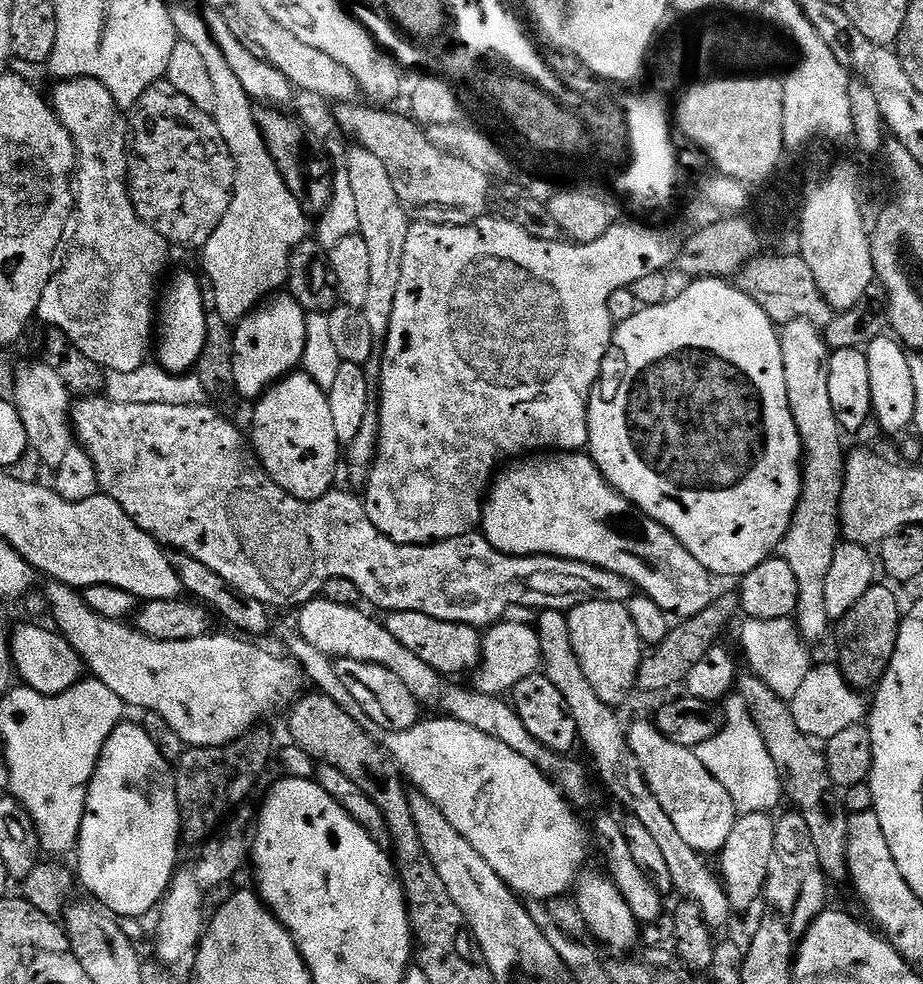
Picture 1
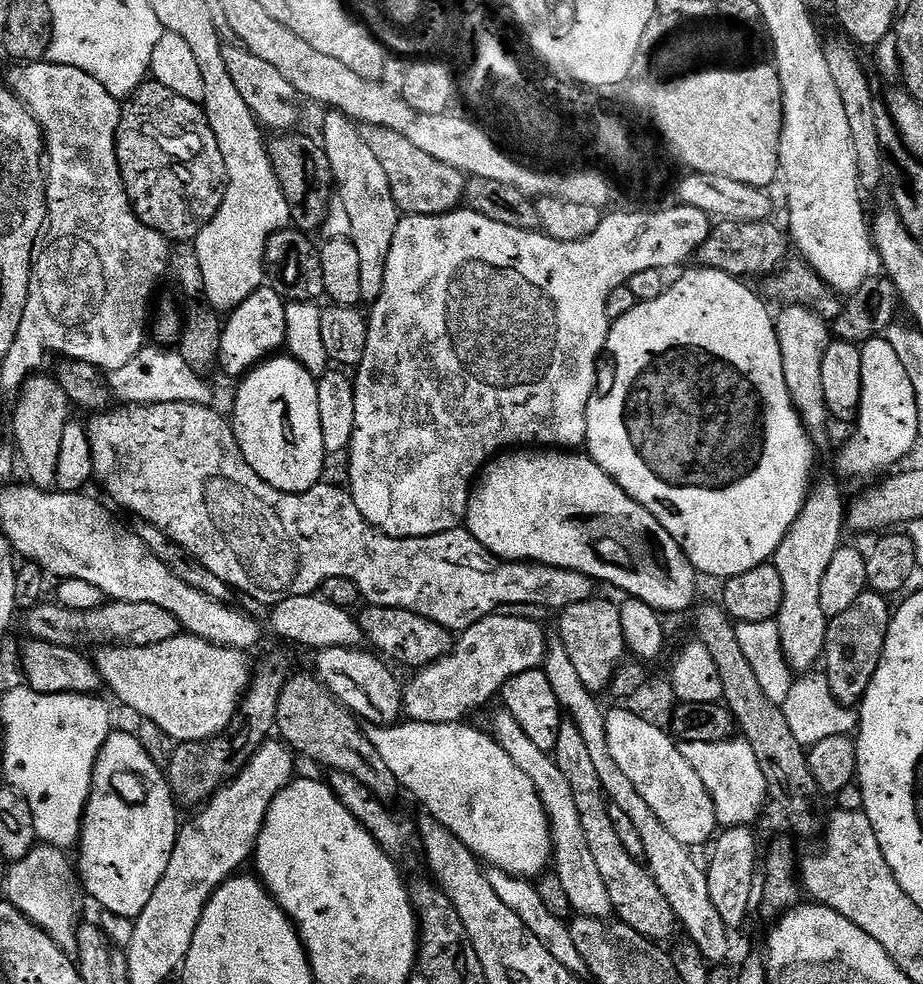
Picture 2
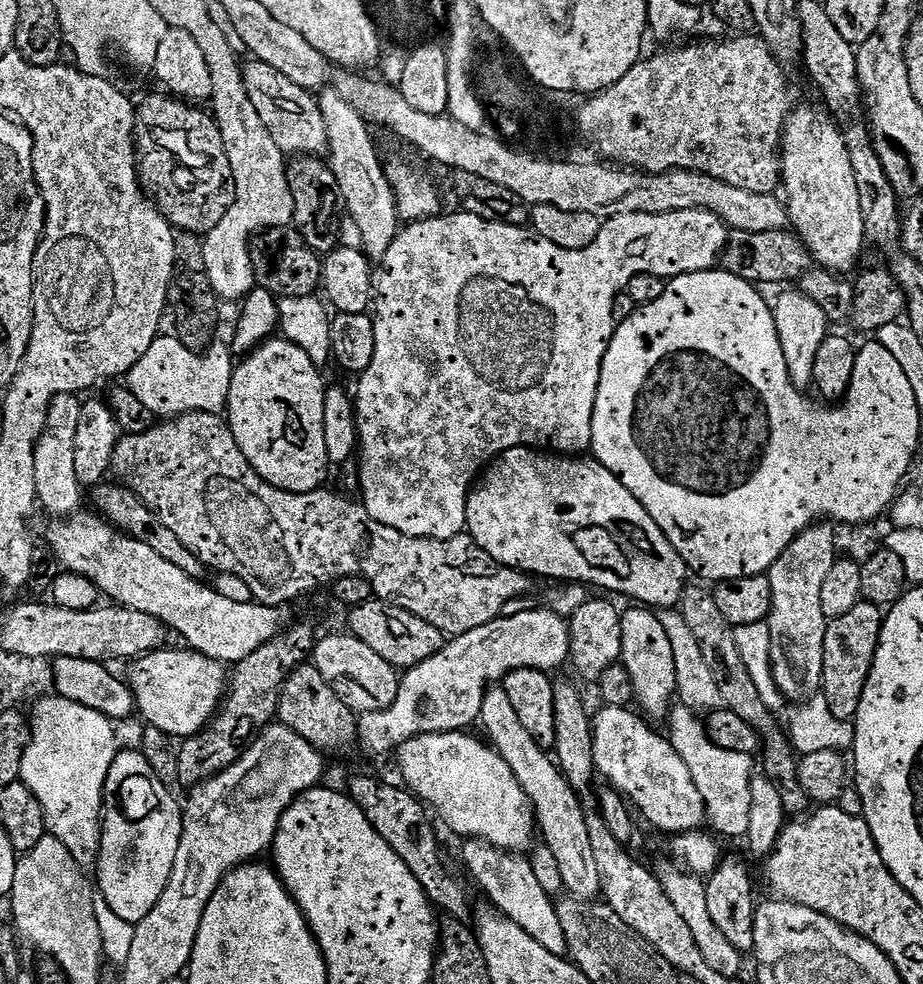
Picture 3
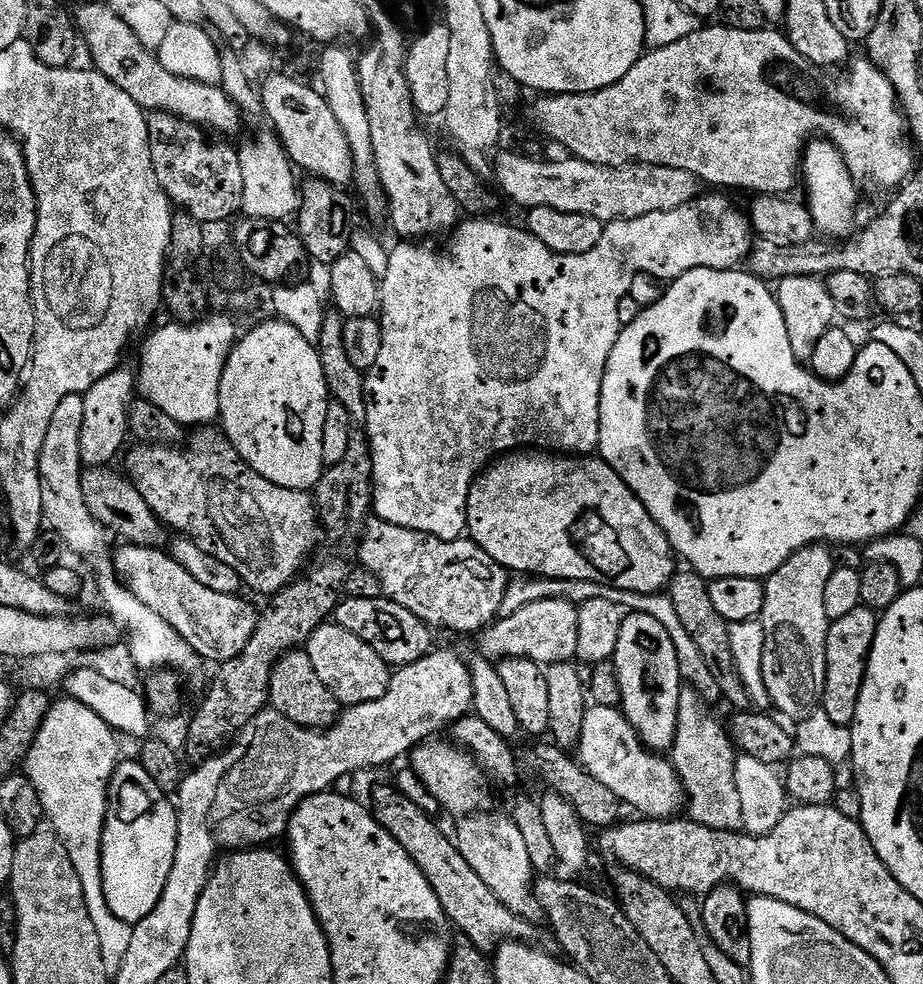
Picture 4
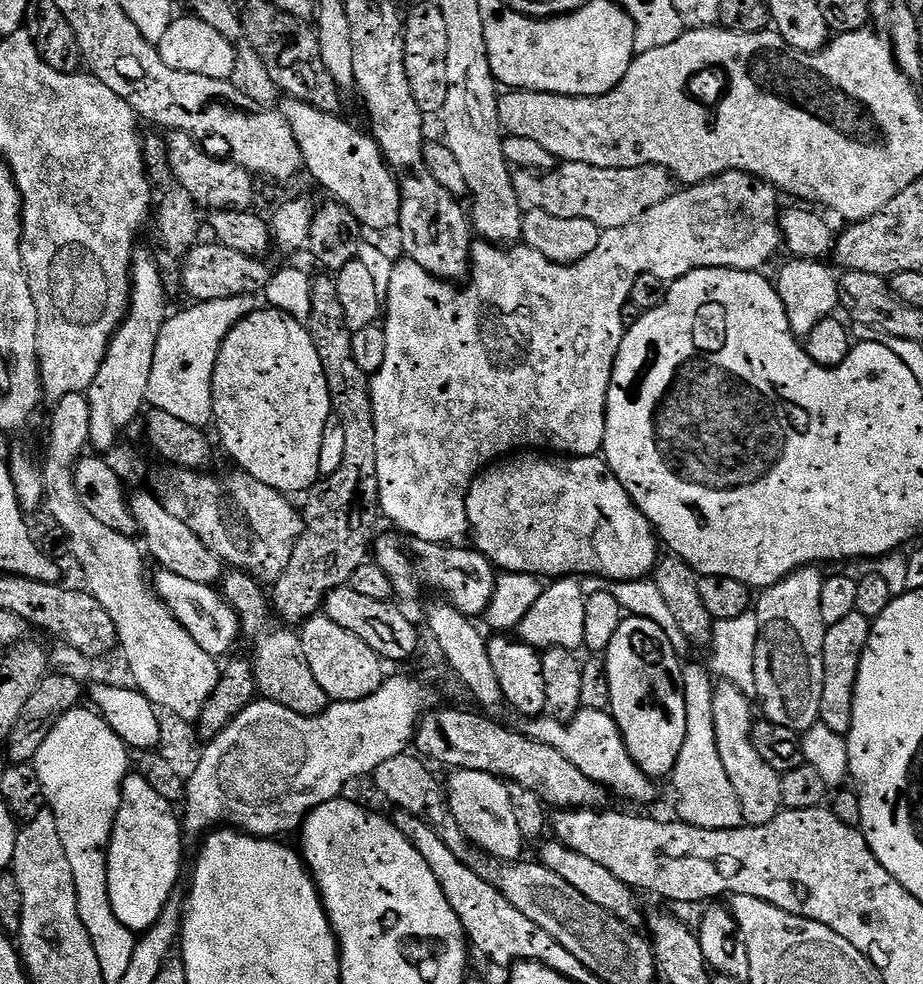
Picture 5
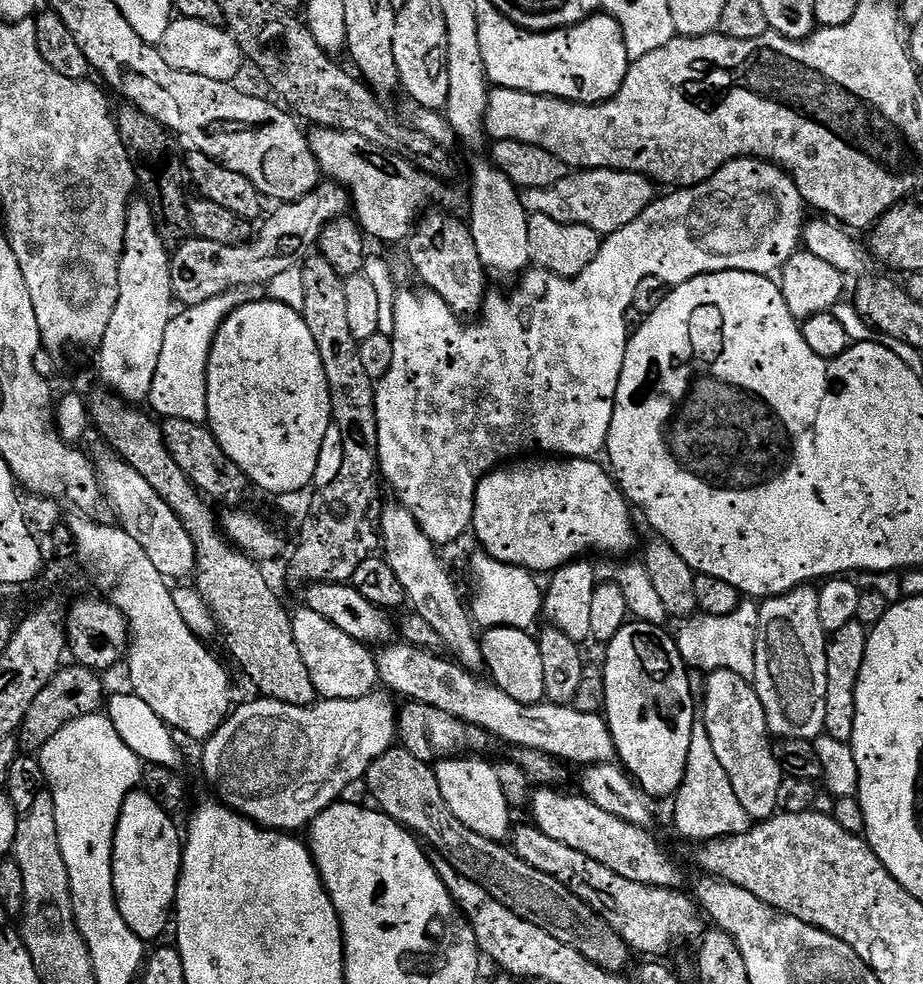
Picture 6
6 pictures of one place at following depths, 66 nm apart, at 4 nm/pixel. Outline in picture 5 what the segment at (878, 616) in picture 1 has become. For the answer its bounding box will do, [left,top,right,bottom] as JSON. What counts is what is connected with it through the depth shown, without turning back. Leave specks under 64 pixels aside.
[820,612,872,737]

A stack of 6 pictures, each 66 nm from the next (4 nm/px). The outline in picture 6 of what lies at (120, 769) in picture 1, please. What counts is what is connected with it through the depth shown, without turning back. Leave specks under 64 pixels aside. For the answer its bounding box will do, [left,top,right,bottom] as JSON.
[112,790,184,942]

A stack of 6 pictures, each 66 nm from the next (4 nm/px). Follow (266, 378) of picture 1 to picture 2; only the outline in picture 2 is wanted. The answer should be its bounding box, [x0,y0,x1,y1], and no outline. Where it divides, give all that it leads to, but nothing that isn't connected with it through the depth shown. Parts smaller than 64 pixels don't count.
[220,286,288,378]

